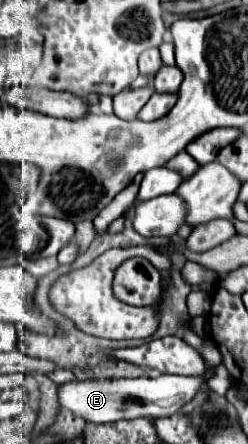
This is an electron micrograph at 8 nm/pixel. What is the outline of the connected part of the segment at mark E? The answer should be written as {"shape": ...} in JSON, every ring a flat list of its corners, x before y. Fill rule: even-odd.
{"shape":[[209,372,203,378,193,376,171,376,163,374,159,378,87,378,73,380,57,386,57,406,69,410,73,416,83,418,93,424,111,424,119,420,135,418,165,418,177,414,179,408,193,400,201,384,207,380]]}

